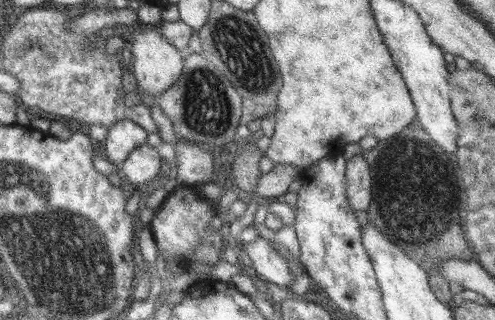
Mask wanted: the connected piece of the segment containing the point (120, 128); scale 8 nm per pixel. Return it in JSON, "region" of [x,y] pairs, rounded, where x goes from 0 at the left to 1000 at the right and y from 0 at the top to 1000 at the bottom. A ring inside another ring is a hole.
{"region":[[[238,375],[222,403],[206,447],[214,500],[234,519],[281,450],[295,447],[297,413],[263,375]]]}

